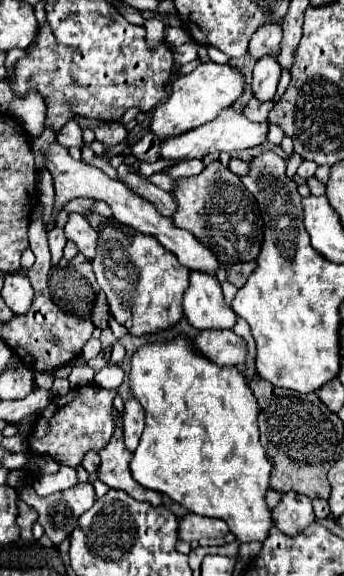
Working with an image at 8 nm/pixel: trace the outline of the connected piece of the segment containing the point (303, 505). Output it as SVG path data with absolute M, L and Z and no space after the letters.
M297 492L283 494L279 504L271 510L271 514L275 528L279 528L287 536L297 536L315 520L311 498Z

